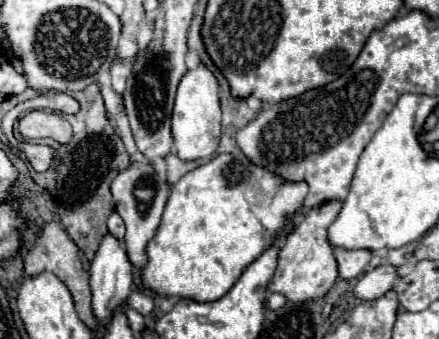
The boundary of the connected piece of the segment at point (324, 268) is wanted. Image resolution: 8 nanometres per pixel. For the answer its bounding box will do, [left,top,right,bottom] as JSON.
[268,200,342,302]

